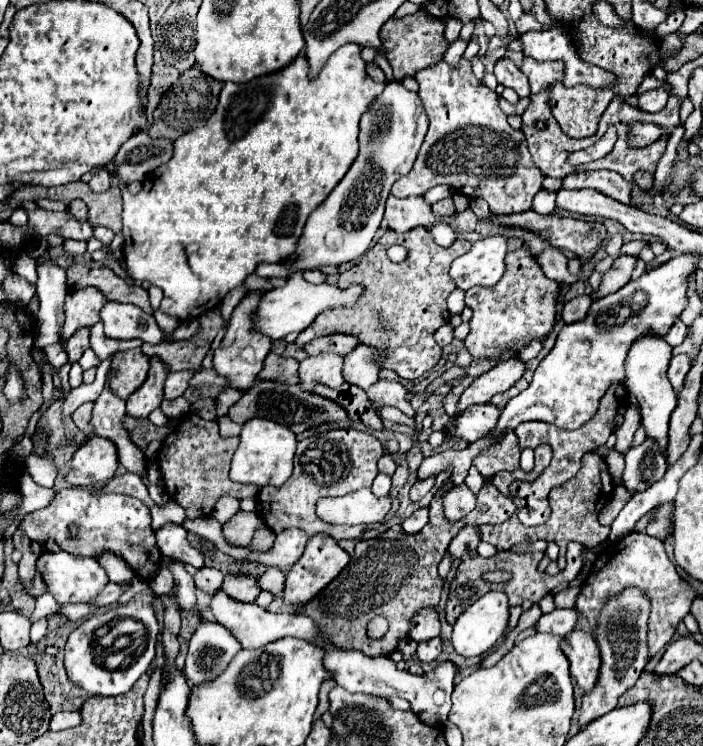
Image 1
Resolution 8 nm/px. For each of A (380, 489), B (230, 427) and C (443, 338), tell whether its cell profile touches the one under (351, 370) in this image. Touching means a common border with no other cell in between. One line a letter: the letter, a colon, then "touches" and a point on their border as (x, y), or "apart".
A: apart
B: apart
C: apart

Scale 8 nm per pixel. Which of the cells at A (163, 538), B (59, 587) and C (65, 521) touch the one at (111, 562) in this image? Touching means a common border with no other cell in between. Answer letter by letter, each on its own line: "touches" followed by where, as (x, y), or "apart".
A: apart
B: touches (104, 570)
C: touches (121, 557)

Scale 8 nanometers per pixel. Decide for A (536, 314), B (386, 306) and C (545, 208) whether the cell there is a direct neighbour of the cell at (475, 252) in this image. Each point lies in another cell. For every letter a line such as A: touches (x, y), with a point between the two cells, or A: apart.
A: touches (497, 280)
B: touches (451, 264)
C: apart

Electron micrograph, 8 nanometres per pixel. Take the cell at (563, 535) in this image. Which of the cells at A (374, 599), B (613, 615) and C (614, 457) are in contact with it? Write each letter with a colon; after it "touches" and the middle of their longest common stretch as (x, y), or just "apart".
A: touches (494, 524)
B: apart
C: touches (608, 468)

